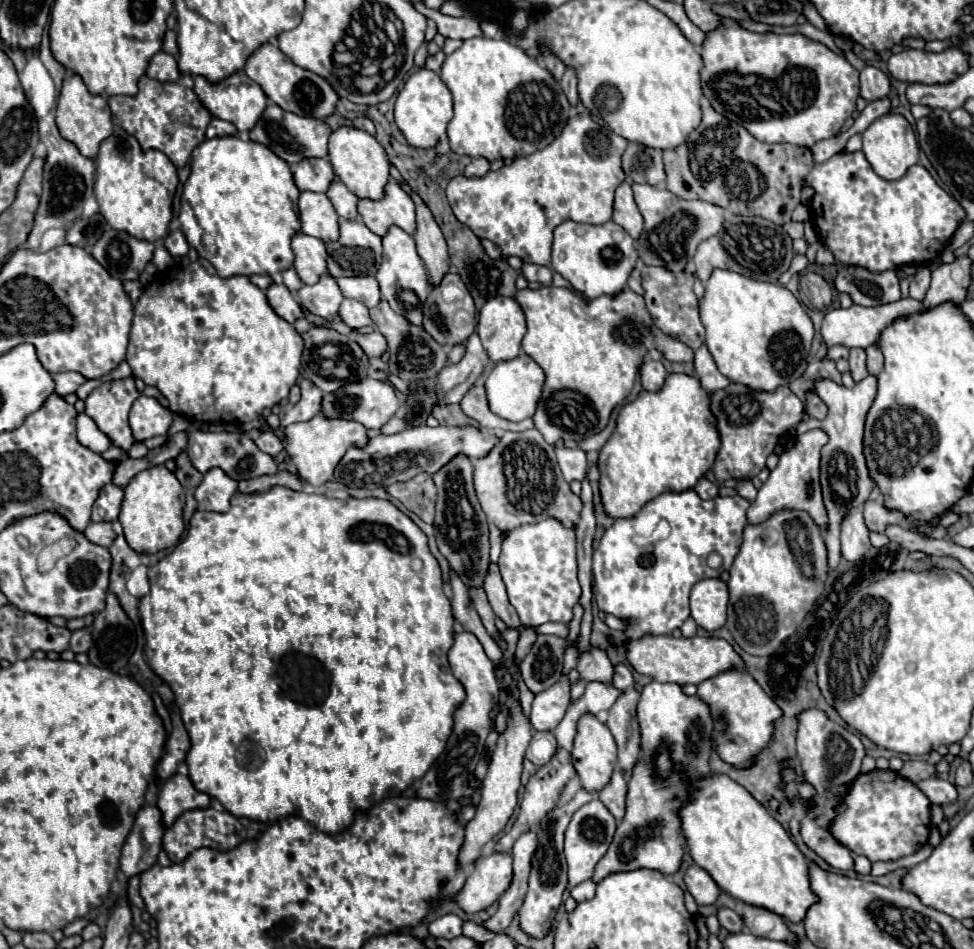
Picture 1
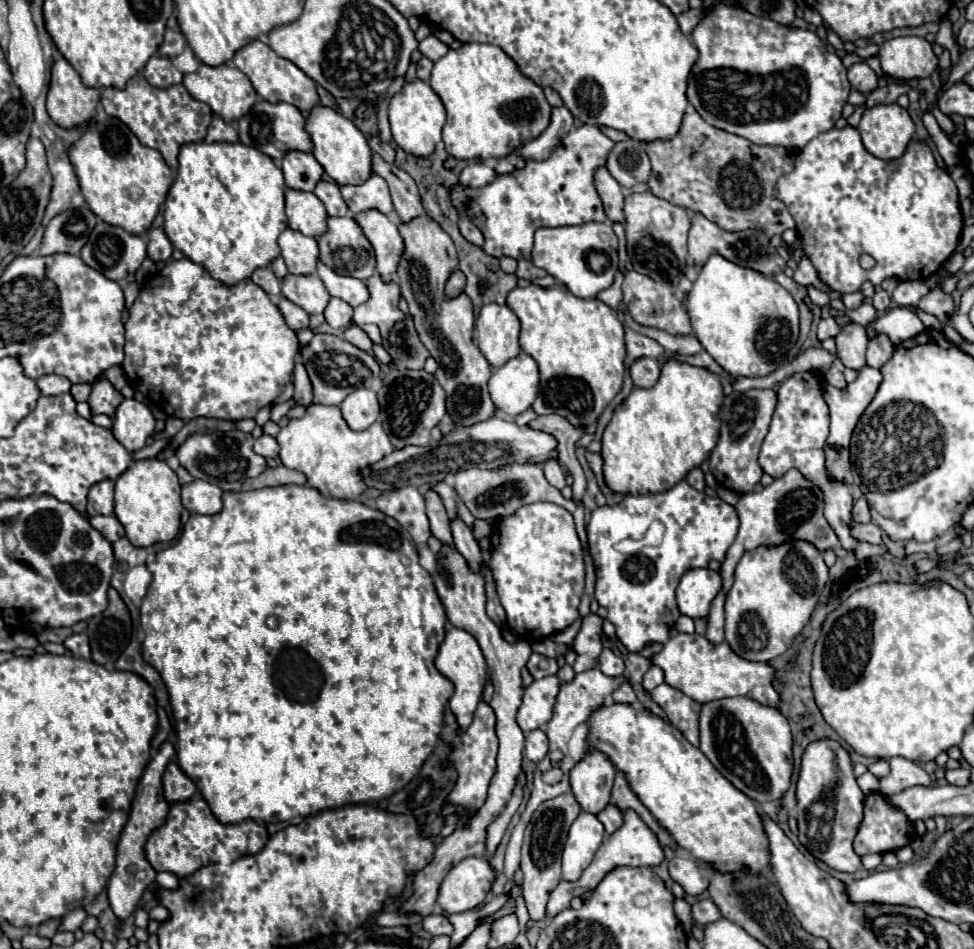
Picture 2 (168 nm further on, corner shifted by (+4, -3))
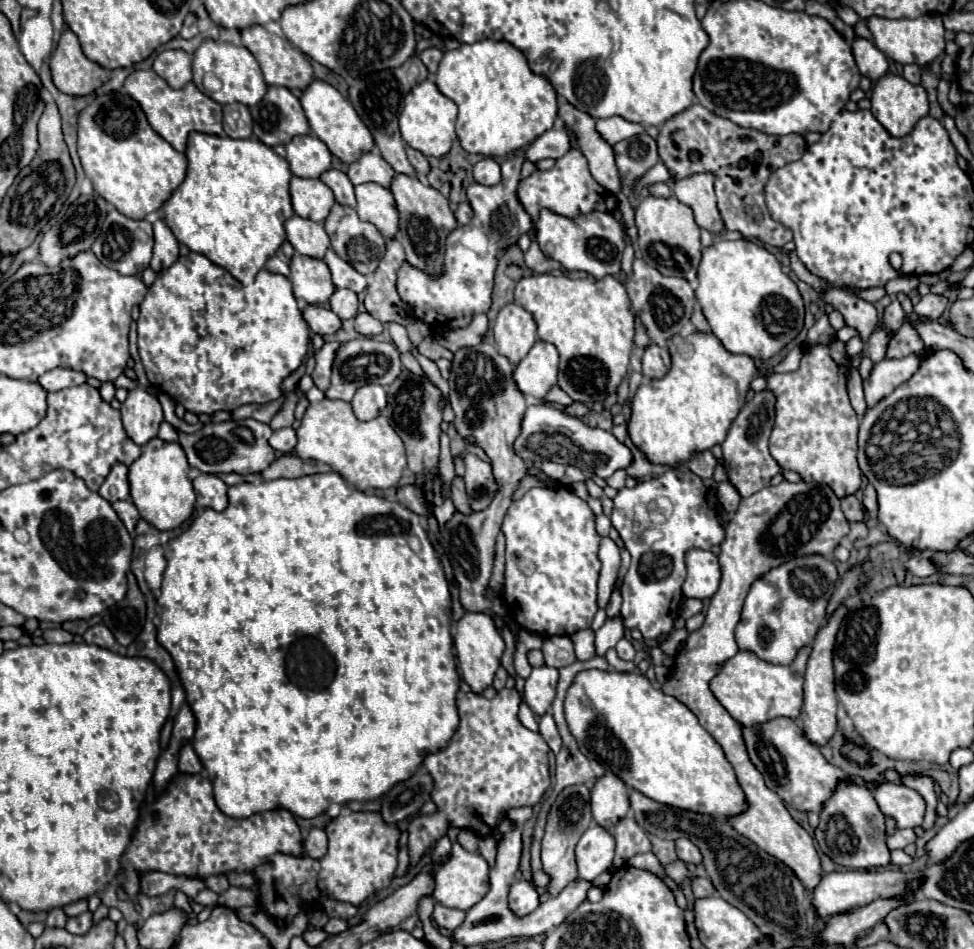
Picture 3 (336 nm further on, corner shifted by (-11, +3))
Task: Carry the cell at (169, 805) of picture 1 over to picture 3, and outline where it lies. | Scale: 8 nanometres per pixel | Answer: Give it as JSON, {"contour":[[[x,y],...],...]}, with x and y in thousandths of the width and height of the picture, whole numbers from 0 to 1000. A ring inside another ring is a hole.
{"contour":[[[197,783],[189,785],[189,789],[185,791],[183,810],[185,810],[185,815],[207,815],[207,804],[205,804],[205,800],[199,793]]]}

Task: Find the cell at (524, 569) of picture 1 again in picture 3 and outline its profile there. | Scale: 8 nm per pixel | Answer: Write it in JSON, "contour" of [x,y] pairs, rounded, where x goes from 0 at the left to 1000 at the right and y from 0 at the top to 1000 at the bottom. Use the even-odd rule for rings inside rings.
{"contour":[[[546,513],[534,528],[528,528],[517,545],[515,560],[520,564],[520,612],[517,635],[522,648],[536,661],[554,671],[589,669],[595,663],[604,663],[612,648],[612,614],[618,600],[614,589],[616,564],[610,557],[610,541],[602,528],[591,524],[583,513]]]}

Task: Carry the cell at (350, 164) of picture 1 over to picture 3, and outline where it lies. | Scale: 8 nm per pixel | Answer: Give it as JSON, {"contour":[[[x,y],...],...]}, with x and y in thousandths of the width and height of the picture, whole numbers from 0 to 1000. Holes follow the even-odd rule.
{"contour":[[[324,83],[320,85],[318,92],[314,92],[310,96],[310,113],[312,113],[312,119],[316,123],[316,130],[318,130],[318,136],[324,144],[329,144],[341,163],[345,163],[351,172],[361,172],[366,170],[366,165],[370,165],[370,161],[380,161],[384,157],[384,144],[380,140],[380,136],[374,132],[374,128],[370,128],[368,119],[361,115],[359,106],[353,104],[341,90]]]}

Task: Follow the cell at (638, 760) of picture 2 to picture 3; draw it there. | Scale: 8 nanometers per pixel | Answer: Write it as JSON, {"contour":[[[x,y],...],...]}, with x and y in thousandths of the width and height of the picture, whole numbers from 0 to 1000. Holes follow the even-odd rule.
{"contour":[[[614,705],[593,709],[583,726],[579,749],[583,766],[593,779],[595,791],[604,800],[616,802],[624,812],[639,819],[645,829],[661,836],[663,840],[694,852],[710,852],[713,857],[727,857],[741,863],[768,852],[764,834],[760,831],[756,815],[752,806],[747,806],[739,785],[735,785],[735,781],[721,768],[715,753],[702,741],[682,732],[661,711]]]}

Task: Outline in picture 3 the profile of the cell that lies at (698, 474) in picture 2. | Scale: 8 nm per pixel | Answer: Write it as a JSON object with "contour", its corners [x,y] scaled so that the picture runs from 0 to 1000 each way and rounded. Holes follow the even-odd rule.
{"contour":[[[729,475],[717,477],[706,486],[706,494],[710,498],[715,498],[717,503],[721,503],[721,505],[729,505],[731,498],[733,498],[733,492],[735,492],[735,484]]]}

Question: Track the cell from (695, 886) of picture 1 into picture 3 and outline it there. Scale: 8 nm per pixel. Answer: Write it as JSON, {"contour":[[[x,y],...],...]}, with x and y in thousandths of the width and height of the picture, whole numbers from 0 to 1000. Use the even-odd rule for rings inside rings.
{"contour":[[[700,882],[700,884],[694,886],[694,899],[696,899],[696,905],[702,907],[704,911],[706,909],[713,909],[713,911],[719,911],[721,909],[719,895],[715,895],[715,890],[710,886],[706,886],[704,882]]]}

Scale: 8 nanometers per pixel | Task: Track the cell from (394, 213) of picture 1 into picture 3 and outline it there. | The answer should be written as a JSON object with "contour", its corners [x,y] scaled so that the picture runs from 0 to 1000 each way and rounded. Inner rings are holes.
{"contour":[[[388,157],[374,161],[366,172],[359,174],[359,180],[357,180],[361,195],[388,193],[388,195],[398,197],[398,191],[402,191],[405,184],[407,184],[405,178],[390,165]]]}

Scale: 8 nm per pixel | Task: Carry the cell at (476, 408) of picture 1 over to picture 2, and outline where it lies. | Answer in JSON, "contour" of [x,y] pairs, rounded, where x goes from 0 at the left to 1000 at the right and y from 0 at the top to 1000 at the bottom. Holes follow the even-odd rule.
{"contour":[[[553,437],[549,444],[543,446],[545,450],[555,450],[555,454],[564,454],[574,465],[576,475],[576,492],[584,494],[588,501],[588,528],[594,528],[603,517],[603,507],[599,494],[590,482],[590,467],[601,458],[601,450],[590,450],[580,439],[574,437]]]}

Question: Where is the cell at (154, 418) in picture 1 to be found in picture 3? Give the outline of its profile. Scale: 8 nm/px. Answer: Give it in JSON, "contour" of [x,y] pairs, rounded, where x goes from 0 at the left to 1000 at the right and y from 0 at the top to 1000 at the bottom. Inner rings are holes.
{"contour":[[[140,408],[131,412],[131,420],[125,425],[123,433],[127,452],[140,469],[150,469],[154,463],[162,460],[168,435],[158,416],[154,416],[146,408]]]}

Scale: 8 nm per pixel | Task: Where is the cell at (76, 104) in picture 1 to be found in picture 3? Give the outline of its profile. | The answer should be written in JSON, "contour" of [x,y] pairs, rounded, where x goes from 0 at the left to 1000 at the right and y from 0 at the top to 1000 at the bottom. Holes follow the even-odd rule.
{"contour":[[[72,31],[62,39],[62,45],[51,62],[51,71],[57,94],[70,100],[92,100],[113,81],[111,73],[86,58],[80,39]]]}

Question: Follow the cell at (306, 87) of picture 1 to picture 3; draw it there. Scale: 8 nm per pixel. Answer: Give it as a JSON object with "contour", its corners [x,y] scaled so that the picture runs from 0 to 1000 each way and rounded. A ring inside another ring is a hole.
{"contour":[[[267,26],[253,28],[246,33],[246,37],[248,37],[248,47],[263,60],[263,64],[271,77],[271,85],[275,90],[290,90],[300,96],[312,96],[322,85],[322,75],[320,75],[318,64],[314,62],[314,58],[310,54],[300,50],[294,41],[273,33]]]}

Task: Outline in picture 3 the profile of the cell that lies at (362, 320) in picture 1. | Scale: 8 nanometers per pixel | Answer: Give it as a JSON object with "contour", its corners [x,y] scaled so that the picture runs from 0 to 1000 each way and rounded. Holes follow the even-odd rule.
{"contour":[[[345,305],[345,309],[339,313],[339,326],[349,336],[363,336],[368,330],[368,311],[359,305]]]}

